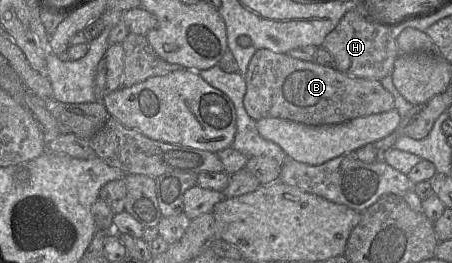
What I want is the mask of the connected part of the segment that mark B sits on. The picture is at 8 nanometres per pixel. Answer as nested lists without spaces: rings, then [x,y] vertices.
[[[268,49],[256,51],[251,58],[244,78],[247,85],[243,100],[244,107],[247,114],[255,121],[262,118],[280,118],[311,126],[336,125],[395,108],[394,97],[379,80],[351,77],[335,68],[315,62],[302,61],[292,58],[288,54],[274,53]]]

